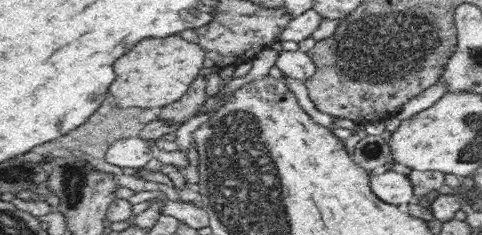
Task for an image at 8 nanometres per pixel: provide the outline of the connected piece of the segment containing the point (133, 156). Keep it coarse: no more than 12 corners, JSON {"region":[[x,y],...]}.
{"region":[[136,135],[111,144],[111,165],[141,169],[155,160],[153,144]]}

